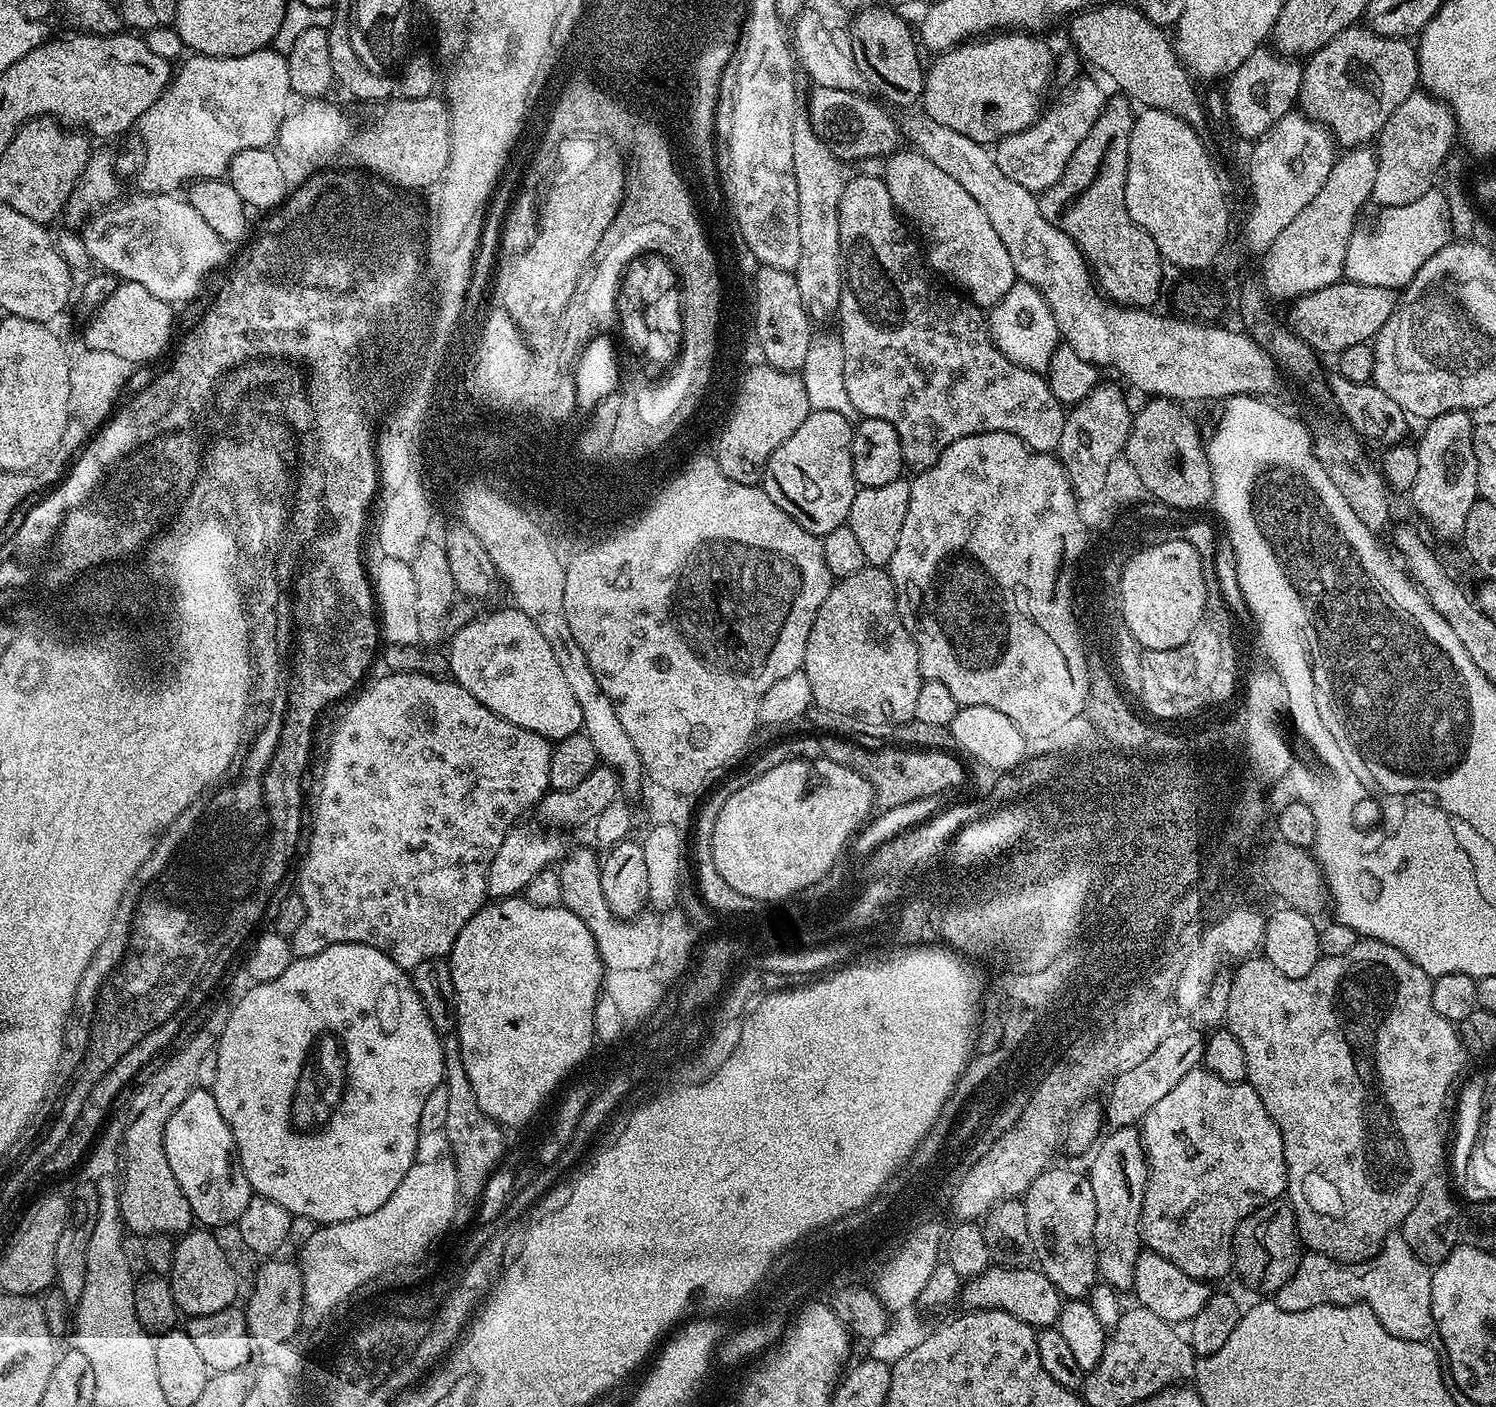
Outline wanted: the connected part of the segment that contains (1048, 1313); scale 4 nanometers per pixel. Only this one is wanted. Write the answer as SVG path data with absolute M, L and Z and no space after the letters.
M990 1266L980 1276L971 1277L961 1294L960 1300L972 1310L997 1308L1006 1314L1014 1314L1037 1330L1050 1328L1060 1317L1062 1297L1060 1291L1046 1278L1044 1273L1032 1268L996 1268Z

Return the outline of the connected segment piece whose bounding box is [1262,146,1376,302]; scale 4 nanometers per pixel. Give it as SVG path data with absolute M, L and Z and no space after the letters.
M1357 146L1343 155L1335 161L1322 190L1263 253L1262 281L1267 295L1273 301L1291 302L1335 284L1344 276L1348 243L1357 227L1356 215L1364 203L1372 200L1376 155L1368 146Z

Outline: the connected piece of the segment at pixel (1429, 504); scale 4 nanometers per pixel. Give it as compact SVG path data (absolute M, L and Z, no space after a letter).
M1467 411L1447 412L1427 421L1424 437L1415 445L1418 478L1410 493L1416 512L1436 531L1440 540L1459 541L1464 535L1466 514L1478 499L1478 474L1472 446L1474 420Z

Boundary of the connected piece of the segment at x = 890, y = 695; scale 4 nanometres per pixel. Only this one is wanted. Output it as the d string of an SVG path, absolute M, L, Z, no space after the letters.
M865 566L858 570L858 574L850 574L845 580L836 580L833 583L826 602L822 602L814 618L814 626L806 642L802 671L806 678L810 678L812 702L815 707L825 708L834 714L853 716L868 726L895 726L907 724L913 719L922 683L918 646L898 614L896 591L885 569Z

